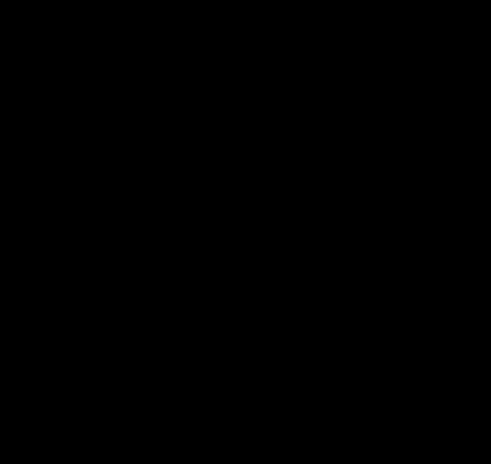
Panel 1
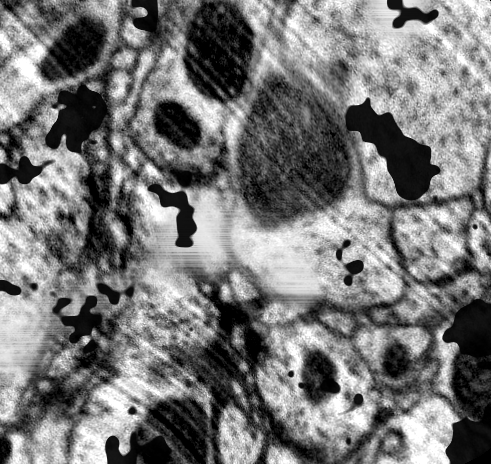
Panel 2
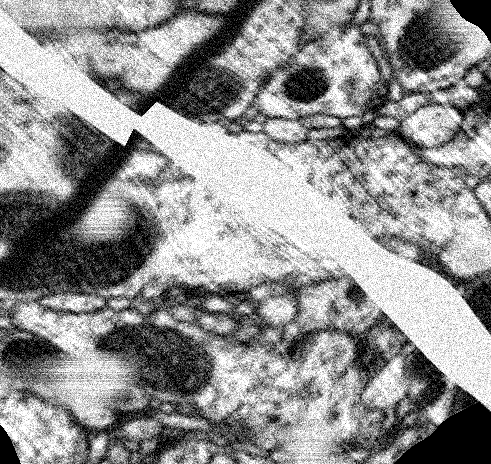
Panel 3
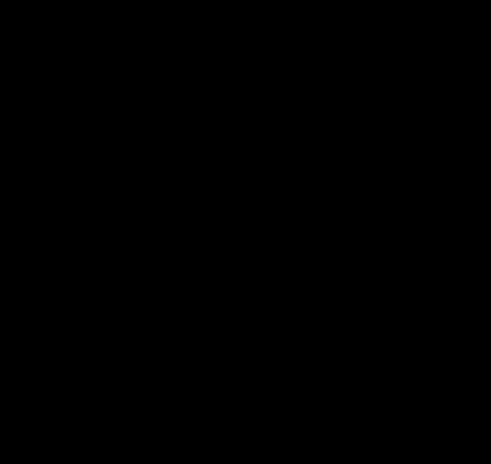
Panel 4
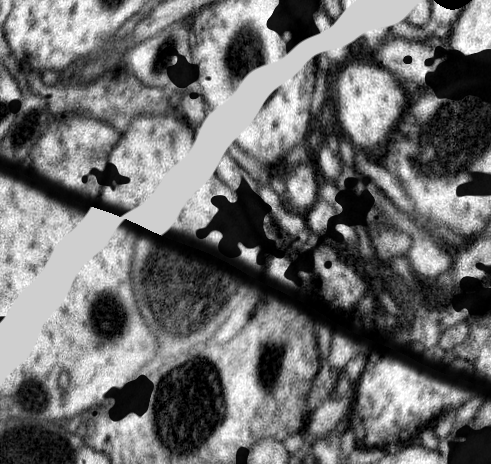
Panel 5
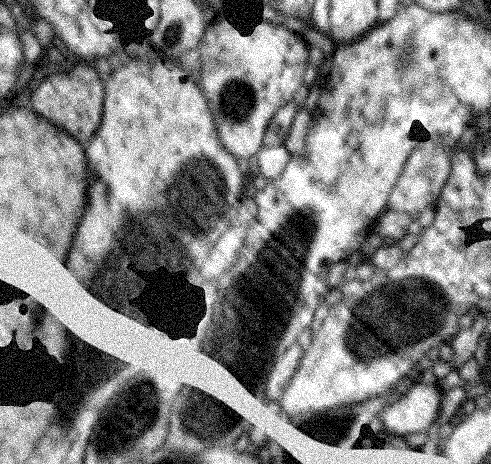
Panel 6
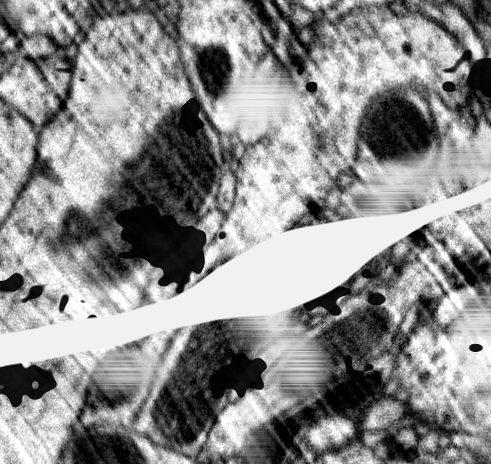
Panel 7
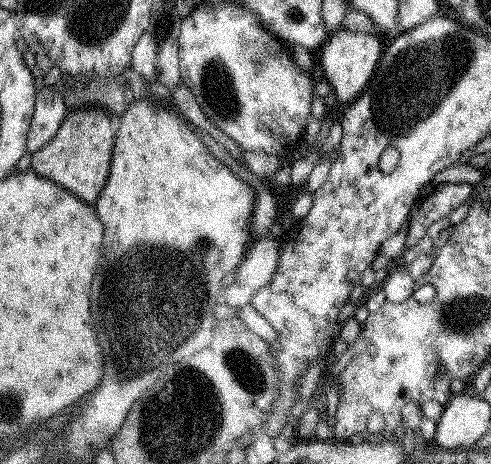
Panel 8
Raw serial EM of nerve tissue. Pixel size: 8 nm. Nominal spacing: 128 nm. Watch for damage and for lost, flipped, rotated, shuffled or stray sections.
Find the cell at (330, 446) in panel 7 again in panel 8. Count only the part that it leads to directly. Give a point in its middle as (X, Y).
(466, 420)

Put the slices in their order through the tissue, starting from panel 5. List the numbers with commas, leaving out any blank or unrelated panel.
5, 2, 8, 6, 3, 7

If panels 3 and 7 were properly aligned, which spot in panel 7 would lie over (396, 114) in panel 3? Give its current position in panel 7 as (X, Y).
(295, 4)

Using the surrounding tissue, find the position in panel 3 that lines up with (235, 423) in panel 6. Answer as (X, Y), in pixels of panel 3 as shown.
(20, 292)

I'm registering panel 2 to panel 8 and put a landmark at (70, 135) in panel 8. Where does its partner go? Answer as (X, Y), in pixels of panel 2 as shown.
(455, 245)

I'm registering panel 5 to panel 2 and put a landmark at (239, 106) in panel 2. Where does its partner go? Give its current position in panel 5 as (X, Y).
(194, 350)

